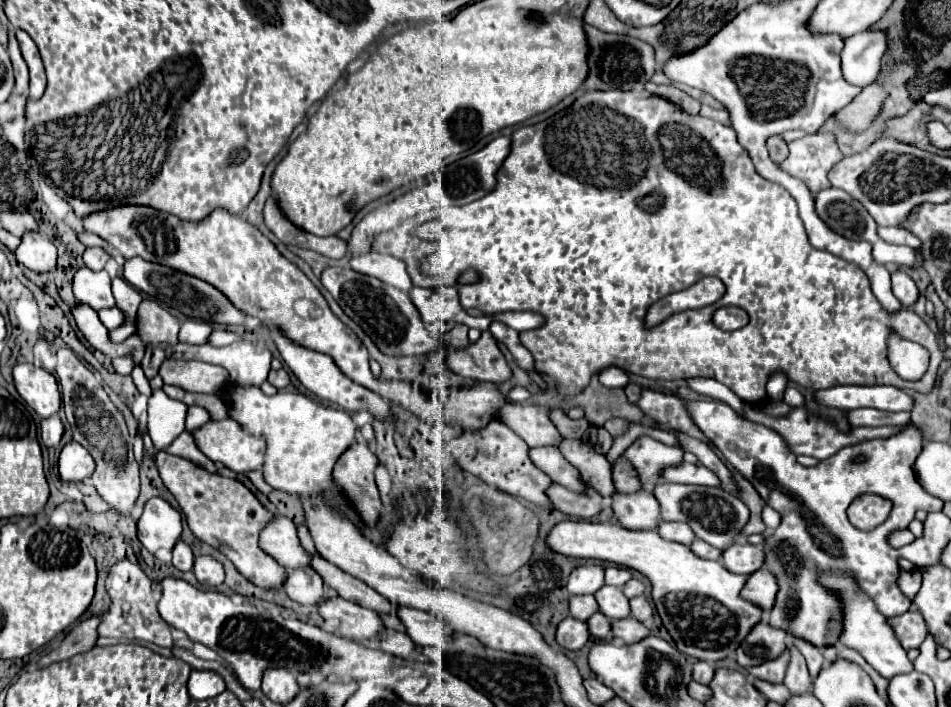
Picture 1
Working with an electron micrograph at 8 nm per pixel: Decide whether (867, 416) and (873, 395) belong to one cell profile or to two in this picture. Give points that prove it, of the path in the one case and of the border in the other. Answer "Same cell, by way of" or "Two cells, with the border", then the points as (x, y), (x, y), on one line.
Two cells, with the border (849, 412), (852, 412), (854, 409), (864, 407), (877, 408), (877, 410), (884, 410), (889, 412), (909, 412)

